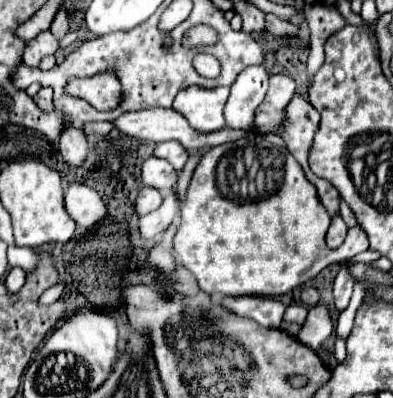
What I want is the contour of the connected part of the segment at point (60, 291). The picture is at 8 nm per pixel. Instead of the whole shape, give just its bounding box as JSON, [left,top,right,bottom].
[39,283,65,305]

